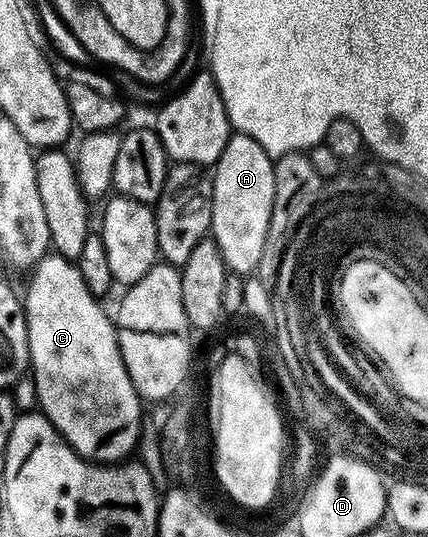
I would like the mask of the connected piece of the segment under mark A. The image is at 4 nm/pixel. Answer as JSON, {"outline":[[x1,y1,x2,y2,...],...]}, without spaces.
{"outline":[[232,134,225,145,218,163,214,164,213,178,211,179,211,229,216,245,219,246,219,256,228,272,242,277,258,272,261,261,261,249,265,249,265,233,269,233,269,217,273,213,273,193,275,182,273,173,275,165,272,156,261,149,257,141,248,135]]}

